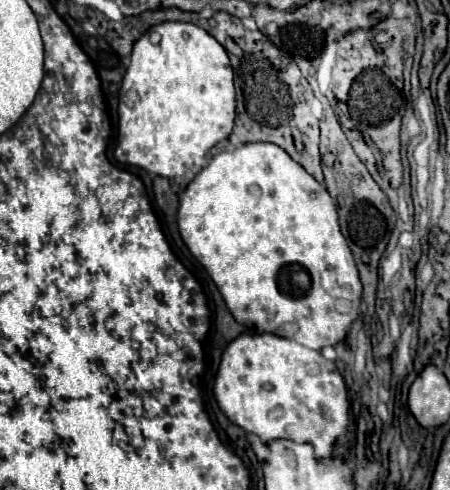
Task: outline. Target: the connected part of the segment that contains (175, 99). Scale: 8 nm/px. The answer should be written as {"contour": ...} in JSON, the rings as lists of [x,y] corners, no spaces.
{"contour":[[[163,22],[135,42],[130,59],[119,90],[119,140],[115,158],[165,178],[183,176],[195,160],[208,155],[211,148],[233,130],[237,96],[229,56],[207,30],[191,22]]]}

